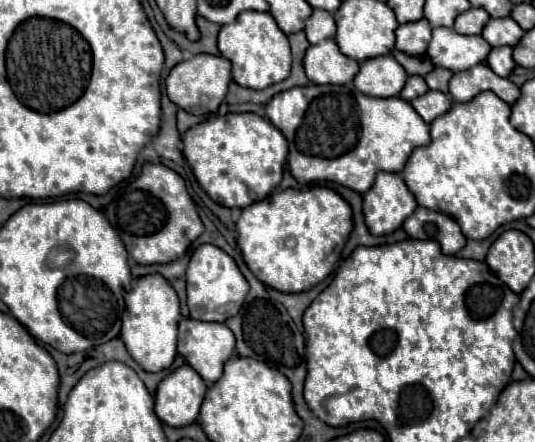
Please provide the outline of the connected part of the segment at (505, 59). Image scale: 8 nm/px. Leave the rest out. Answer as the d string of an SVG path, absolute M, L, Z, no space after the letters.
M503 45L503 47L493 47L489 57L487 57L487 65L501 77L507 77L513 67L515 67L515 61L511 57L511 47L509 45Z

